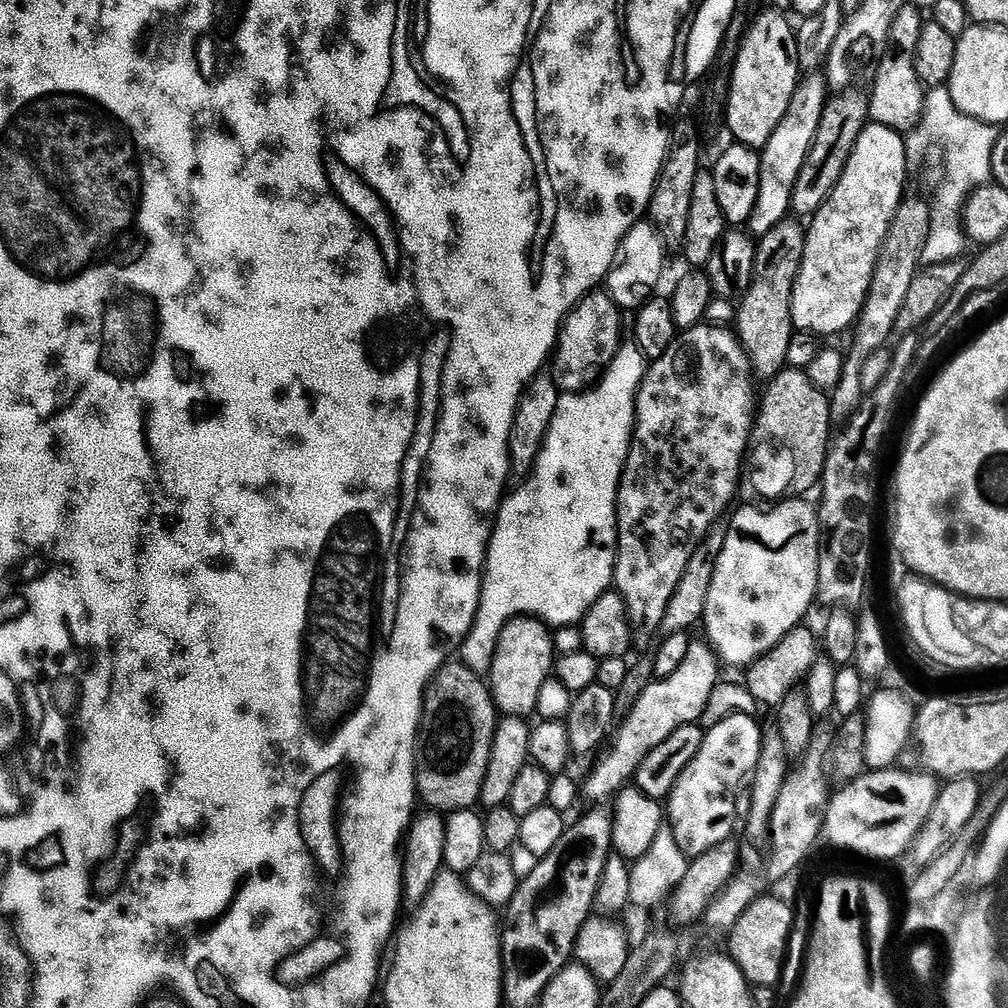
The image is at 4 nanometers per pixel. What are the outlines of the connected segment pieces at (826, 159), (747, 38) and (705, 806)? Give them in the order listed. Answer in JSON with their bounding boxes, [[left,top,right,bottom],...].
[[791,86,870,218],[726,10,802,150],[666,714,762,858]]

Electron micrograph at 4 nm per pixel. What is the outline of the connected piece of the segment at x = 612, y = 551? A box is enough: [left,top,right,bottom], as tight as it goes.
[458,342,646,674]

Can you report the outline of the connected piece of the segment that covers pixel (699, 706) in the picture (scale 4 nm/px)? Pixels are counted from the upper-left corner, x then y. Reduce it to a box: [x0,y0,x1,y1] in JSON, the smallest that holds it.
[582,639,722,802]

